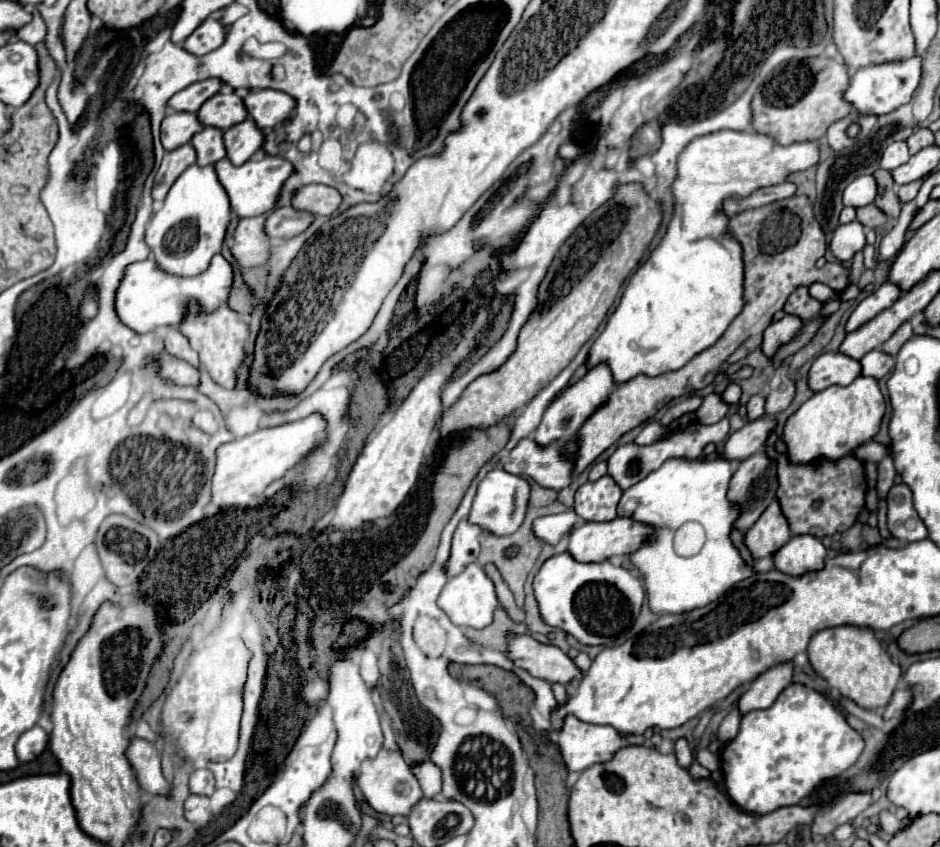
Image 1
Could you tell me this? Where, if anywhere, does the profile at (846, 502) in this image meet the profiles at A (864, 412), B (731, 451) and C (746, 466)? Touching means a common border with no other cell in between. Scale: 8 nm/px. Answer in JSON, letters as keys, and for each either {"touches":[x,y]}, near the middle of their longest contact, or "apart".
{"A":{"touches":[815,458]},"B":{"touches":[768,439]},"C":{"touches":[776,471]}}

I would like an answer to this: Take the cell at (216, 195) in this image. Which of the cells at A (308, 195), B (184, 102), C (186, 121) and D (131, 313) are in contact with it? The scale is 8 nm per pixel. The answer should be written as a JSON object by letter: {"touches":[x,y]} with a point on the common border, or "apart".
{"A":"apart","B":"apart","C":"apart","D":{"touches":[179,274]}}

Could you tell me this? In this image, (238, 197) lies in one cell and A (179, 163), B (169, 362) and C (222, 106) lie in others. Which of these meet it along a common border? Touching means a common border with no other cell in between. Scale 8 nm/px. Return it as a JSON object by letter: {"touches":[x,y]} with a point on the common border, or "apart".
{"A":"apart","B":"apart","C":"apart"}

